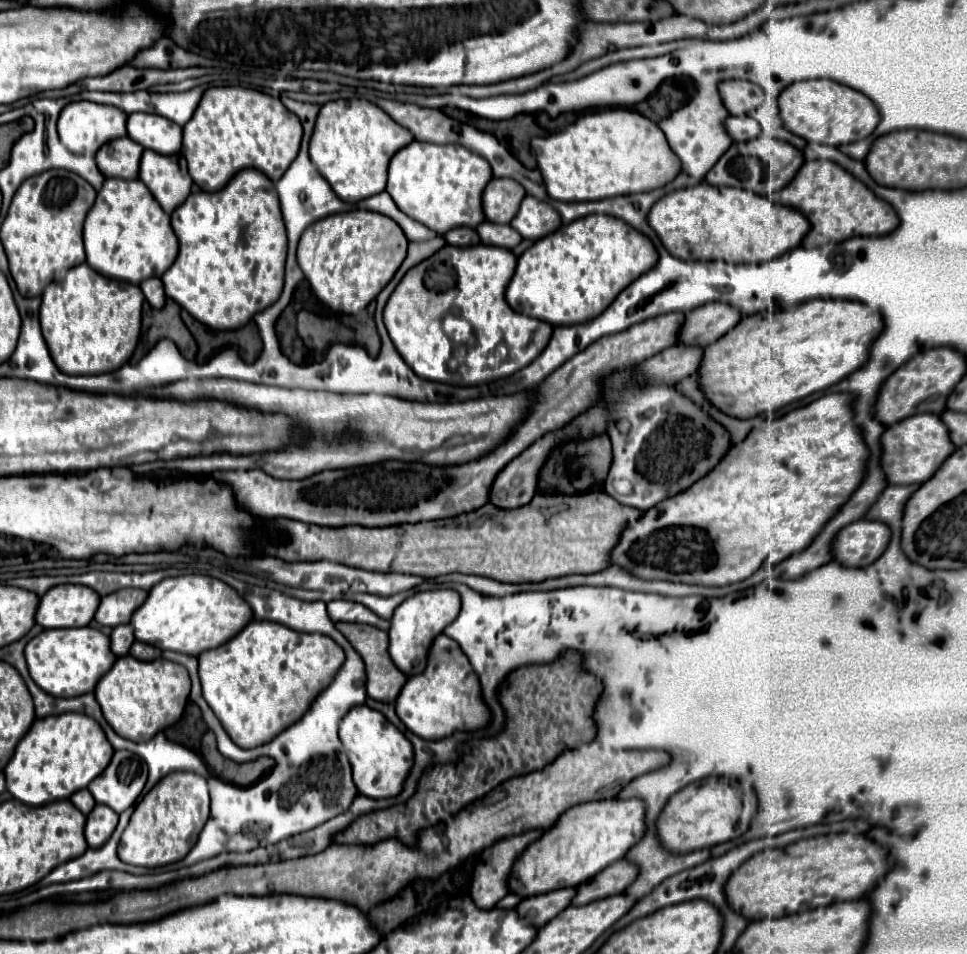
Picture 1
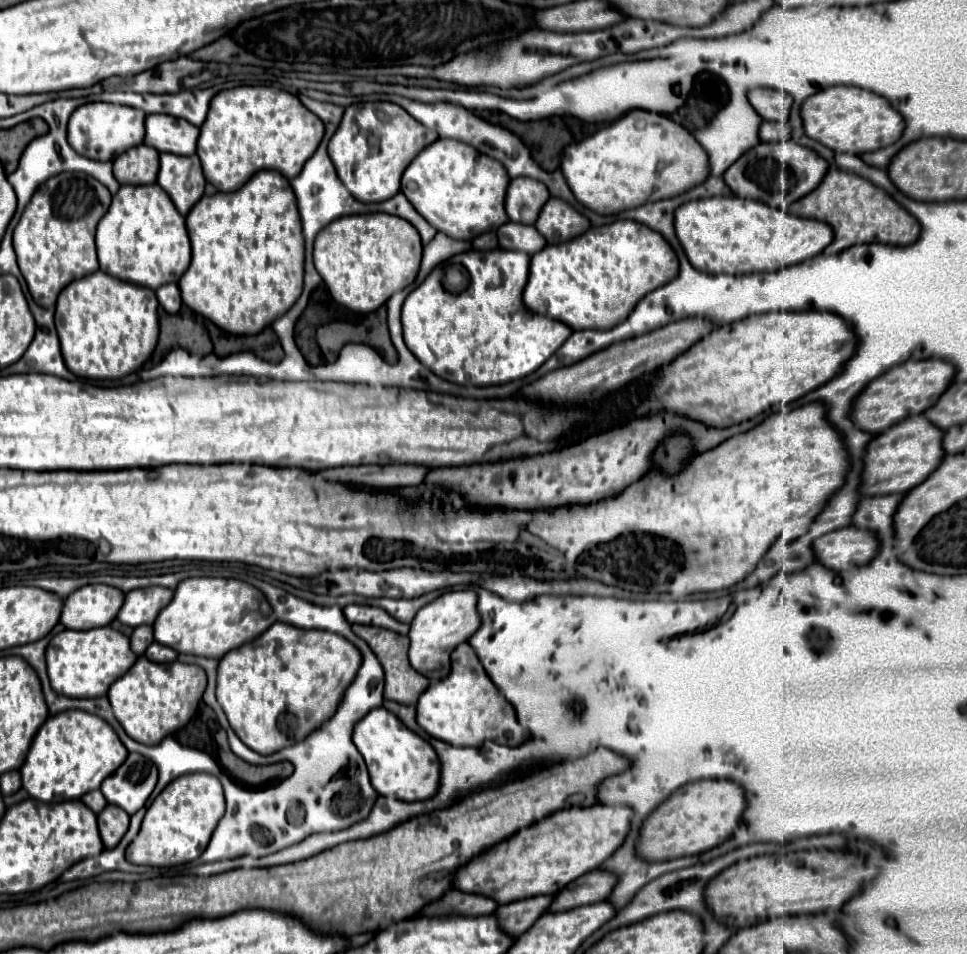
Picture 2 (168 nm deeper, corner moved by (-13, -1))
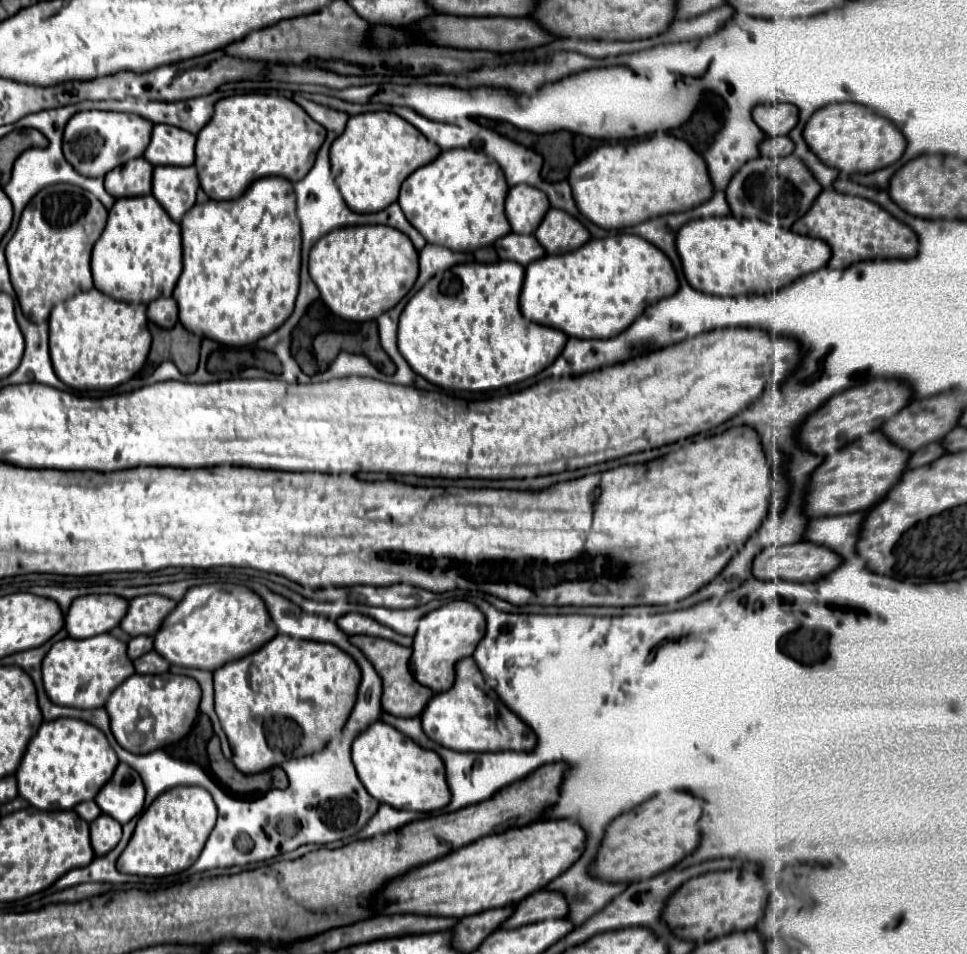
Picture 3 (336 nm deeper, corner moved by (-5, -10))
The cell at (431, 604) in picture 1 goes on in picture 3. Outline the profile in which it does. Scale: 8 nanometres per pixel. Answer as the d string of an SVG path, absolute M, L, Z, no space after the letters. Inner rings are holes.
M451 601L425 617L419 619L419 627L415 633L415 643L413 643L413 657L411 657L411 667L415 679L429 687L433 693L443 693L453 687L455 681L455 663L459 659L471 657L477 643L485 635L485 617L469 601Z

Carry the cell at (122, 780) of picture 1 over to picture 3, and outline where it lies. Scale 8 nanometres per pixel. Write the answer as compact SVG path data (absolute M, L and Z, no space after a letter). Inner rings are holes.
M119 763L113 777L97 793L95 803L103 813L115 817L121 825L129 823L143 811L145 803L145 787L139 773L125 763Z

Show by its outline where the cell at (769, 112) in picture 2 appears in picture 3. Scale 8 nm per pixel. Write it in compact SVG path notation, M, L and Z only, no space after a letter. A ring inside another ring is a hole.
M775 103L775 105L757 105L753 109L755 123L769 135L787 135L799 119L799 109L789 103Z

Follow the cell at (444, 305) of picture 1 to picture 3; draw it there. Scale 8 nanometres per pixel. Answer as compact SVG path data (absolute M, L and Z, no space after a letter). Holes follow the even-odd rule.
M515 261L499 263L463 263L455 265L417 291L405 305L399 319L399 351L411 365L411 369L427 381L453 391L487 391L499 389L511 383L525 381L559 357L567 335L553 327L543 327L525 321L519 311L519 293L523 287L525 269Z

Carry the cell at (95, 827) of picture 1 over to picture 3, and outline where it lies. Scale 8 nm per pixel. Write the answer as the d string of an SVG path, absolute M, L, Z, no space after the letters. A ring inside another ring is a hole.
M99 815L95 821L89 823L91 827L91 847L95 855L107 855L121 839L121 825L109 817L109 815Z

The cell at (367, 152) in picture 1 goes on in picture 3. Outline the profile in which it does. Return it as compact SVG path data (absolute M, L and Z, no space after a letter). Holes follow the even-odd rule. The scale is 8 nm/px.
M389 111L361 113L347 121L345 133L331 145L331 171L335 183L349 205L357 213L381 211L397 201L401 183L421 165L433 161L441 149L427 141L419 129Z

